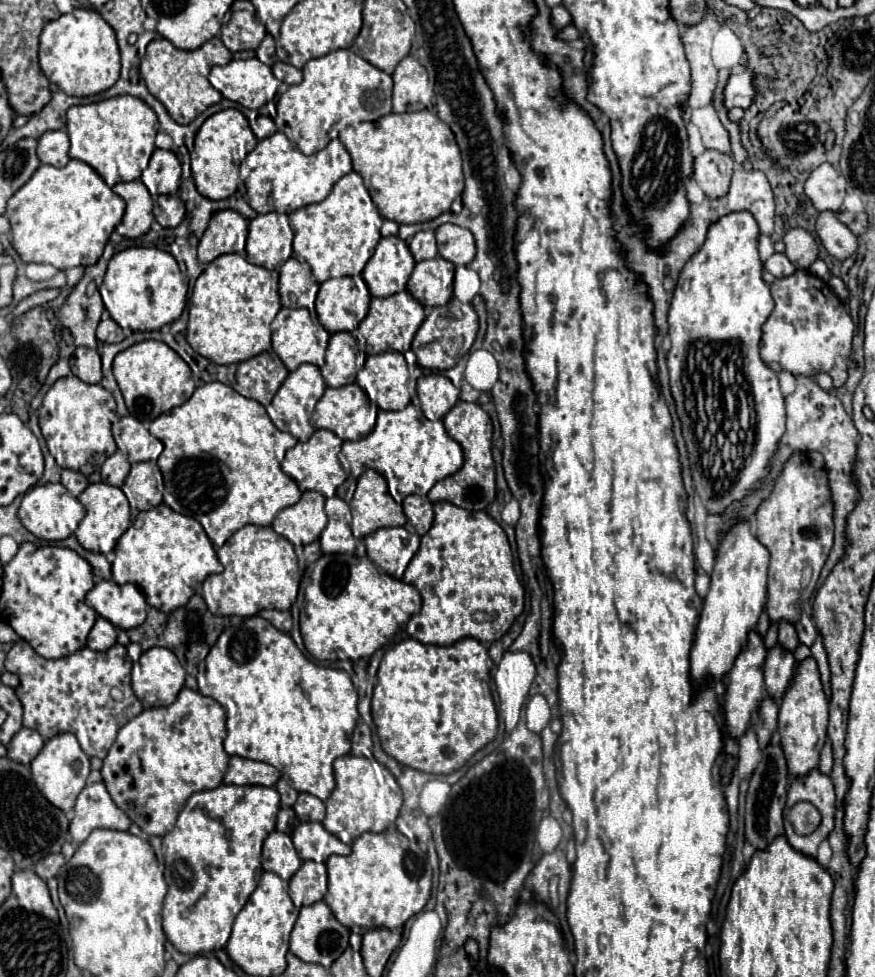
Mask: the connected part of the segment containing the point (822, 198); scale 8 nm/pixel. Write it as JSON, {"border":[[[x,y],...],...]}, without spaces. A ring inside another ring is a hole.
{"border":[[[823,163],[813,169],[805,181],[805,195],[811,199],[817,211],[837,211],[841,209],[845,197],[845,185],[847,179],[831,163]]]}

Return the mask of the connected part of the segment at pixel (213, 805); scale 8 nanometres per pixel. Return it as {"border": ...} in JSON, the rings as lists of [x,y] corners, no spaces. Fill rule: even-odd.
{"border":[[[219,785],[187,799],[175,827],[163,837],[165,881],[169,885],[163,931],[179,953],[199,955],[225,947],[237,913],[263,873],[261,845],[275,829],[277,813],[279,793],[261,785]]]}

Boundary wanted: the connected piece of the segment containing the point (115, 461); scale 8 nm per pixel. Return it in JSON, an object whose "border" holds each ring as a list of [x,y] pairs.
{"border":[[[121,451],[113,453],[101,467],[101,479],[107,485],[121,487],[127,475],[129,475],[129,459]]]}

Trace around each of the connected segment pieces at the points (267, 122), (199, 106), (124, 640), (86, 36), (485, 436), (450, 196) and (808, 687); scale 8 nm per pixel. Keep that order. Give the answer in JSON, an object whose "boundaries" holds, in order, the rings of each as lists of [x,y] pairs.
{"boundaries":[[[[258,116],[256,120],[250,122],[250,127],[258,140],[269,137],[277,131],[274,120],[266,116]]],[[[219,37],[209,39],[199,49],[193,49],[193,51],[177,49],[167,39],[155,39],[147,45],[139,71],[149,93],[165,105],[165,109],[177,123],[187,125],[197,115],[201,115],[209,105],[215,105],[221,101],[221,93],[213,89],[208,76],[211,66],[227,65],[229,61],[231,61],[231,51],[221,43]]],[[[99,581],[87,595],[85,603],[93,607],[101,617],[111,621],[115,627],[119,627],[117,643],[129,645],[127,629],[139,627],[147,617],[147,603],[143,593],[131,585],[117,585],[115,581]]],[[[73,9],[49,21],[41,33],[38,59],[47,79],[67,95],[89,97],[103,93],[119,79],[119,47],[113,29],[93,9]]],[[[459,401],[443,417],[443,423],[445,423],[447,433],[461,445],[465,463],[455,475],[445,477],[439,483],[435,483],[433,489],[429,491],[429,499],[433,503],[437,503],[437,501],[453,503],[465,511],[485,511],[489,507],[489,503],[493,503],[493,499],[495,499],[495,465],[493,465],[493,457],[491,457],[491,431],[493,431],[491,419],[477,403]]],[[[415,111],[415,113],[389,113],[379,117],[377,121],[349,125],[339,133],[339,141],[345,145],[353,159],[353,171],[357,171],[365,187],[377,205],[379,213],[385,219],[395,223],[425,223],[441,213],[449,211],[455,197],[463,191],[463,171],[461,171],[461,153],[455,143],[451,129],[431,111]]],[[[809,657],[797,665],[795,679],[779,703],[777,729],[781,735],[781,749],[785,751],[785,759],[789,763],[789,777],[807,775],[817,767],[821,747],[825,745],[827,739],[827,717],[829,717],[829,701],[819,681],[817,663],[813,657]]]]}

